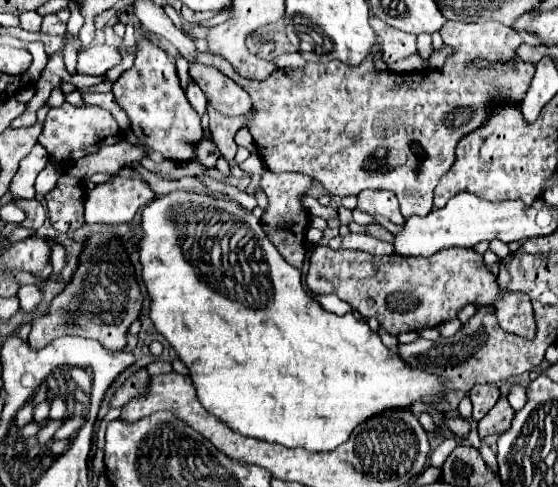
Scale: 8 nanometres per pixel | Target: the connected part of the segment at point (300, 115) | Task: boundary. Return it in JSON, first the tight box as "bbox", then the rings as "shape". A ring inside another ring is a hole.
{"bbox":[193,22,534,218],"shape":[[[446,22],[440,34],[442,40],[456,50],[456,54],[446,62],[442,70],[418,70],[402,74],[394,74],[388,70],[378,72],[374,68],[374,58],[372,58],[378,52],[378,46],[374,44],[370,56],[360,66],[350,68],[348,64],[338,64],[338,62],[328,62],[328,64],[308,62],[306,68],[302,70],[280,68],[264,82],[246,80],[240,74],[236,74],[226,60],[220,60],[218,56],[210,56],[203,52],[201,49],[204,49],[204,42],[207,42],[205,39],[195,39],[193,42],[200,52],[196,55],[198,62],[206,66],[216,66],[250,94],[252,104],[256,108],[250,134],[254,136],[256,148],[264,164],[272,172],[308,174],[316,178],[328,190],[328,194],[340,198],[358,196],[366,188],[390,190],[398,196],[402,214],[408,218],[408,216],[426,216],[432,210],[432,192],[440,176],[444,176],[454,164],[454,148],[458,140],[486,122],[488,106],[496,98],[520,102],[528,92],[528,86],[534,76],[534,64],[528,62],[510,64],[516,46],[524,44],[524,40],[516,30],[504,24]],[[474,58],[486,58],[490,62],[496,62],[498,66],[474,68],[472,66]],[[394,150],[396,154],[402,152],[406,156],[406,160],[398,166],[394,166]]]}

